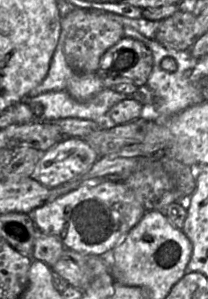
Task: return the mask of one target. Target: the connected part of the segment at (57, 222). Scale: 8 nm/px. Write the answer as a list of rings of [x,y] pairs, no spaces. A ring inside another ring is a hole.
[[[90,180],[77,188],[34,209],[31,213],[36,228],[46,234],[55,236],[65,248],[83,254],[108,256],[123,236],[133,228],[145,214],[146,210],[134,192],[120,181]]]

